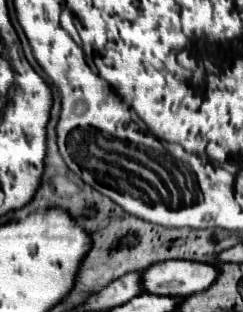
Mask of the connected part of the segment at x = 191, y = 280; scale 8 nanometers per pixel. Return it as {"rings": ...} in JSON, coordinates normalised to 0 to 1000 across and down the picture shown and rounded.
{"rings":[[[675,833],[593,865],[593,936],[782,949],[889,904],[905,865],[798,833]]]}

